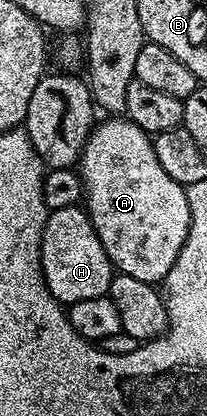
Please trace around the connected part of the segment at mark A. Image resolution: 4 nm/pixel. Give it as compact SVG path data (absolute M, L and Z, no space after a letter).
M109 117L106 119L109 119L106 123L98 122L94 126L93 134L89 137L89 143L85 146L85 153L79 160L79 174L83 180L84 190L87 192L87 203L89 199L89 204L87 204L89 220L93 222L93 228L97 230L97 236L107 253L107 257L113 262L114 268L120 274L130 275L136 277L138 281L147 281L157 285L167 277L167 273L171 273L171 265L175 265L175 261L189 236L191 209L187 201L187 193L185 187L180 183L176 183L171 177L167 177L163 165L159 165L159 157L155 155L155 149L153 148L153 139L146 131L139 129L139 125L132 123L128 117Z

